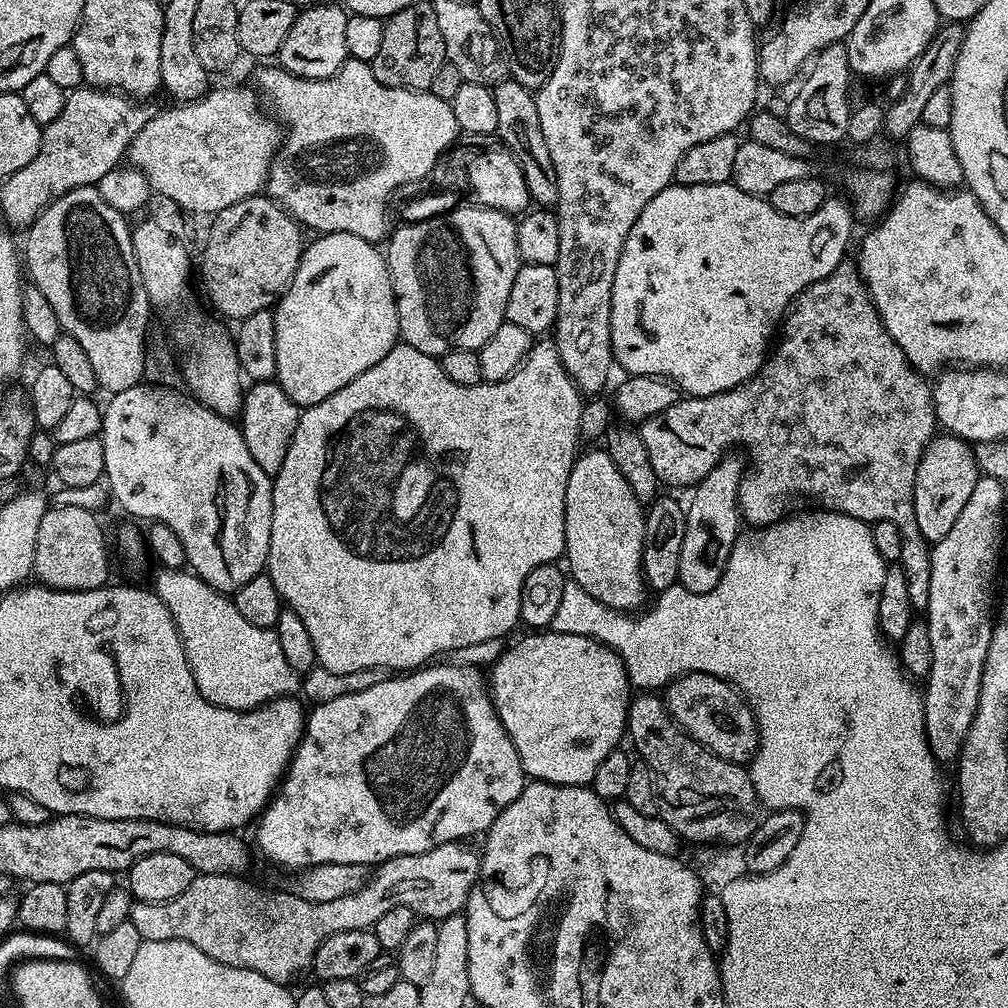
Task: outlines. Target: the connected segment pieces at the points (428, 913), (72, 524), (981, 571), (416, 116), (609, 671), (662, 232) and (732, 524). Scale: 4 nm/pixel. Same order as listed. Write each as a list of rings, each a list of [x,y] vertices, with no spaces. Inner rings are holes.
[[[460,842],[443,844],[422,854],[385,860],[371,873],[368,883],[363,884],[357,892],[346,894],[346,898],[334,898],[332,902],[310,902],[291,893],[263,896],[250,885],[243,884],[241,877],[236,874],[196,874],[190,886],[186,886],[186,890],[182,890],[182,894],[170,902],[135,901],[128,918],[137,928],[141,941],[185,940],[190,942],[190,946],[198,946],[202,954],[214,958],[214,962],[254,970],[262,974],[262,978],[270,978],[270,982],[288,986],[299,972],[307,973],[311,969],[318,946],[322,946],[330,934],[338,934],[342,930],[375,929],[378,918],[382,918],[386,910],[394,910],[394,906],[406,906],[417,917],[428,922],[439,922],[463,913],[468,895],[480,878],[480,856],[464,847],[468,846]]]
[[[78,506],[49,507],[38,526],[33,575],[43,587],[62,592],[84,592],[103,588],[109,581],[110,564],[104,530],[95,513]]]
[[[981,475],[962,514],[946,538],[931,545],[930,602],[926,623],[934,662],[923,685],[924,729],[932,756],[937,762],[955,761],[978,710],[986,650],[990,648],[994,623],[992,583],[1000,560],[1000,531],[1004,528],[1005,481]]]
[[[349,58],[345,60],[344,65],[337,72],[330,74],[330,78],[318,78],[317,80],[295,76],[279,66],[260,68],[256,72],[256,84],[254,83],[254,88],[257,93],[262,94],[267,105],[269,102],[276,110],[276,112],[274,111],[275,119],[281,125],[286,126],[280,149],[276,152],[276,156],[272,160],[272,165],[268,171],[267,195],[271,196],[276,203],[283,206],[296,219],[297,224],[303,226],[305,229],[313,228],[313,233],[316,234],[345,232],[346,234],[354,234],[358,238],[366,238],[373,242],[383,241],[390,232],[390,227],[388,228],[388,212],[390,216],[388,199],[392,195],[394,195],[393,197],[397,195],[396,188],[402,187],[403,184],[412,184],[415,180],[420,180],[423,176],[430,175],[431,172],[433,175],[434,169],[441,163],[442,157],[457,143],[456,136],[458,137],[458,129],[456,127],[456,119],[454,118],[454,110],[449,101],[438,98],[431,90],[415,92],[409,88],[382,86],[382,82],[378,82],[378,78],[374,78],[374,70],[371,63],[367,60],[353,60]]]
[[[536,630],[524,634],[513,648],[508,648],[492,664],[490,691],[498,718],[518,750],[525,777],[551,784],[591,785],[594,770],[606,754],[621,747],[628,726],[630,681],[622,658],[612,648],[586,638],[582,632]]]
[[[675,182],[669,184],[657,196],[650,198],[650,202],[646,202],[646,210],[638,214],[638,222],[634,222],[618,258],[610,302],[610,338],[615,363],[619,367],[621,364],[628,376],[659,376],[670,380],[681,393],[688,396],[713,396],[748,383],[769,359],[770,345],[777,335],[778,325],[791,309],[796,297],[802,295],[814,282],[826,278],[838,265],[845,263],[847,256],[844,255],[852,240],[852,220],[854,221],[854,213],[849,201],[844,198],[830,198],[823,208],[814,210],[814,214],[794,218],[778,214],[778,210],[774,210],[774,206],[770,206],[765,197],[746,194],[746,190],[731,182],[718,186],[686,186]]]
[[[730,454],[720,460],[714,470],[693,487],[690,502],[685,505],[686,533],[683,535],[682,554],[679,555],[677,580],[685,592],[712,592],[714,586],[720,584],[725,562],[735,549],[740,523],[737,494],[740,492],[744,464],[734,457]]]

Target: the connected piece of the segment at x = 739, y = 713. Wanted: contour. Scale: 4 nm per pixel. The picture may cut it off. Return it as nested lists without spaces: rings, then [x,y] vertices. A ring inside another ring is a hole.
[[[691,672],[685,676],[680,675],[678,679],[671,681],[663,689],[662,699],[676,725],[704,748],[710,749],[716,756],[743,765],[753,759],[759,744],[758,721],[754,718],[752,707],[749,706],[748,701],[727,680],[714,678],[710,672]]]

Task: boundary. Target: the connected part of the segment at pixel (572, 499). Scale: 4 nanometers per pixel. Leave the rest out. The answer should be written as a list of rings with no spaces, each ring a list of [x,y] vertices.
[[[600,446],[593,448],[593,452],[577,455],[566,482],[566,568],[575,584],[582,586],[597,605],[605,604],[616,614],[640,610],[645,607],[646,593],[642,566],[646,508],[634,498],[630,482],[622,478],[622,470],[614,466],[608,451]]]

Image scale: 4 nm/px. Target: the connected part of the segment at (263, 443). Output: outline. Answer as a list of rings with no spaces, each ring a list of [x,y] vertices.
[[[257,380],[251,387],[245,391],[244,403],[238,413],[240,433],[254,462],[258,462],[264,473],[274,478],[278,470],[282,470],[282,462],[286,458],[286,450],[290,450],[290,438],[294,438],[302,409],[275,380]]]

